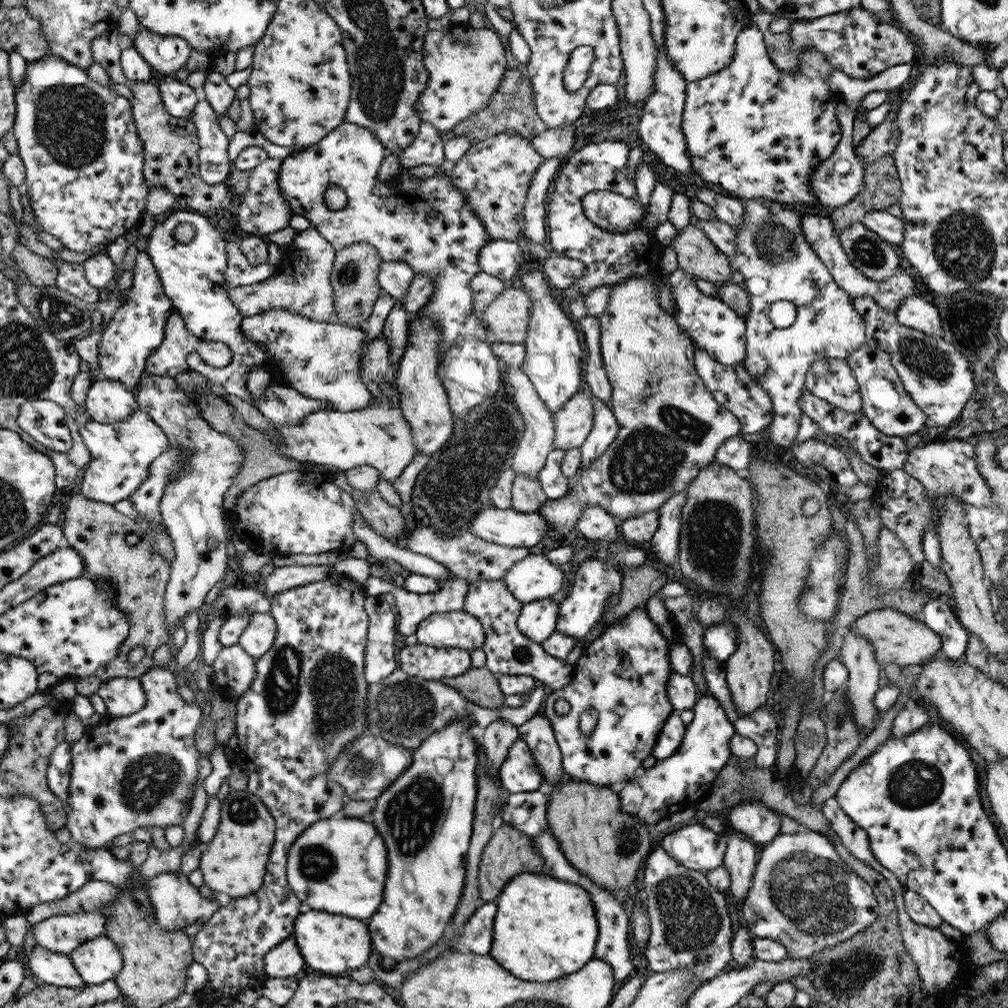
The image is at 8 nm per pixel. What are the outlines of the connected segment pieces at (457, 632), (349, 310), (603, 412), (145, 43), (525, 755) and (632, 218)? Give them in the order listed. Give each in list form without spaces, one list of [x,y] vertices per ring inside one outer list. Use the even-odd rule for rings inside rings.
[[[464,610],[432,614],[420,622],[415,634],[418,643],[436,648],[462,648],[468,652],[481,648],[486,640],[486,631],[484,631],[482,621]]]
[[[358,243],[336,249],[330,284],[334,290],[335,322],[352,328],[366,329],[366,321],[372,314],[374,303],[380,296],[381,288],[378,282],[382,260],[375,248],[370,244]]]
[[[592,397],[592,406],[594,406],[594,422],[588,437],[579,447],[581,470],[587,469],[594,460],[598,459],[598,456],[606,452],[619,432],[616,417],[611,407],[604,403],[604,400]]]
[[[142,26],[133,39],[133,46],[151,64],[156,76],[174,76],[176,71],[186,66],[191,51],[190,44],[183,38],[160,36],[147,32]]]
[[[520,738],[510,746],[508,756],[500,766],[500,782],[510,793],[534,792],[543,787],[544,773],[528,745]]]
[[[594,191],[583,198],[584,214],[599,228],[616,234],[634,230],[644,215],[638,196],[624,198],[612,191]]]

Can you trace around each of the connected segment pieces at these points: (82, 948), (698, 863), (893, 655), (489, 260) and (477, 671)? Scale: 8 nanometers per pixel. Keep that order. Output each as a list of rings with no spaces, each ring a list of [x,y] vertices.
[[[106,935],[79,945],[69,957],[88,985],[105,984],[123,970],[121,950]]]
[[[700,823],[688,824],[666,835],[661,845],[681,865],[706,874],[723,865],[727,833],[714,833]]]
[[[884,608],[869,611],[850,624],[850,631],[860,633],[862,637],[868,637],[872,641],[876,659],[880,661],[882,667],[890,662],[892,664],[920,664],[920,666],[924,666],[942,648],[942,637],[926,626],[922,619],[913,619],[894,609]]]
[[[492,239],[479,250],[480,270],[506,282],[515,278],[523,262],[524,252],[517,240]]]
[[[485,666],[470,668],[456,678],[440,678],[442,683],[456,688],[469,702],[486,709],[504,707],[505,694],[501,692],[497,675]]]

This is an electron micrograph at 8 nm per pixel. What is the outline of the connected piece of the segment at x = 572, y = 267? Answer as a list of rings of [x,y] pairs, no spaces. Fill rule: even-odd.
[[[552,255],[545,257],[544,273],[549,283],[560,289],[566,289],[584,275],[586,266],[576,258]]]

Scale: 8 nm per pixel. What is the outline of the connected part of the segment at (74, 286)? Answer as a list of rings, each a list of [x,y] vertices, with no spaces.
[[[60,261],[58,269],[59,276],[55,283],[58,287],[86,301],[91,307],[97,304],[100,300],[100,291],[88,284],[83,264]]]

